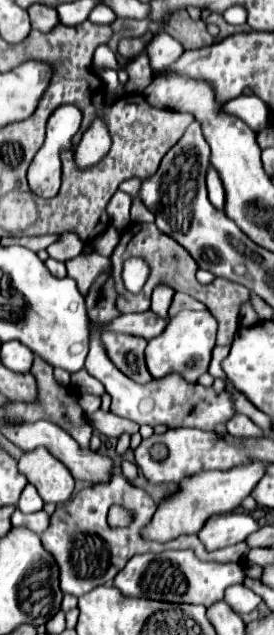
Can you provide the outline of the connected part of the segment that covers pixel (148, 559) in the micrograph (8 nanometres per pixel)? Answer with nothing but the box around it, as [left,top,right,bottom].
[114,551,244,607]

